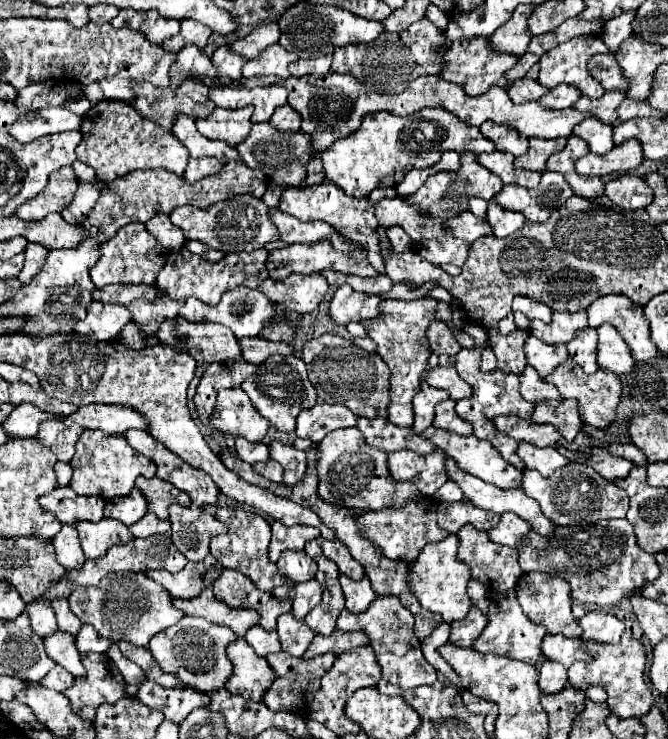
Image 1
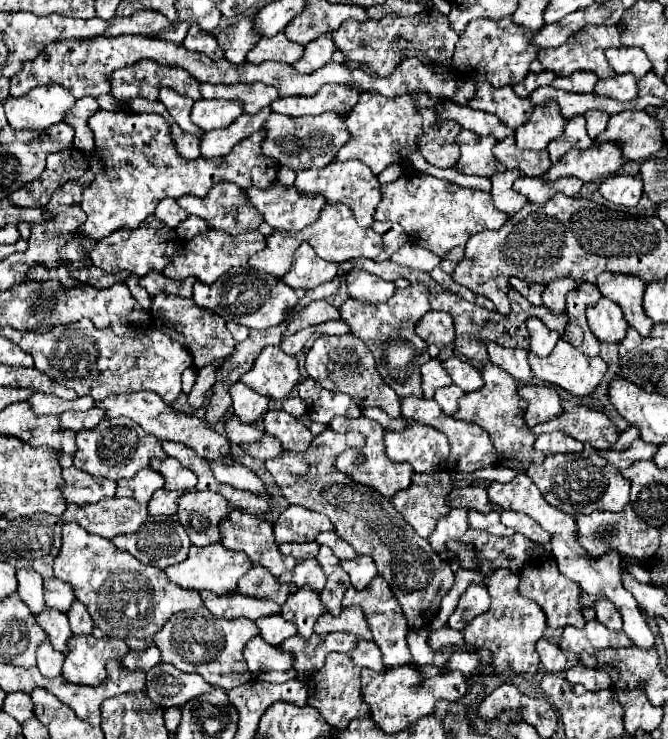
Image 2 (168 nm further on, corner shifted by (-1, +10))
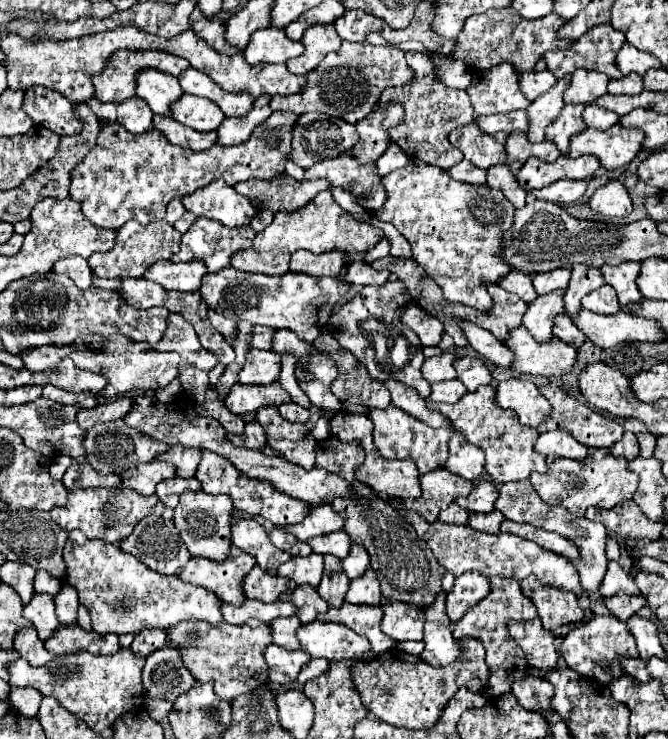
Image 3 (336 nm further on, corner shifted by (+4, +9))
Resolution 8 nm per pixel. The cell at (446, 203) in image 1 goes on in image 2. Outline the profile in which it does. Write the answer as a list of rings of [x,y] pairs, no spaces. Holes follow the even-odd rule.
[[[461,130],[461,134],[457,136],[457,144],[461,148],[461,158],[455,166],[459,172],[489,178],[493,172],[503,170],[493,156],[493,146],[497,144],[495,138],[479,136],[471,130]]]

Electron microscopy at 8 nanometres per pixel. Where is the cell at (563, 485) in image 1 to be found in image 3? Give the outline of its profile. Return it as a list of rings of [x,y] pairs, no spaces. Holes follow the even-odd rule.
[[[590,447],[588,457],[584,461],[564,459],[564,457],[546,457],[548,473],[532,473],[530,483],[536,489],[536,493],[550,505],[562,505],[572,515],[584,517],[588,507],[602,507],[610,509],[618,503],[632,499],[638,483],[638,475],[628,471],[628,461],[618,461],[608,449]]]

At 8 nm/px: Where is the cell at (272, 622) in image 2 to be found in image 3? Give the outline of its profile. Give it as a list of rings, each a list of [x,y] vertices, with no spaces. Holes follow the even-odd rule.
[[[284,617],[284,619],[274,619],[270,621],[270,629],[274,633],[274,645],[284,647],[284,649],[300,649],[298,639],[296,639],[296,629],[300,627],[298,617]]]

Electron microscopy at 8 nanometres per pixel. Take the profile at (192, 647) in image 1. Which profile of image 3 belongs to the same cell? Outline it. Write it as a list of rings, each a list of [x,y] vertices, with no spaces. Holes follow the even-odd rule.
[[[250,619],[244,625],[230,625],[226,621],[220,621],[218,625],[210,625],[206,621],[180,621],[174,627],[166,629],[168,633],[168,643],[174,643],[174,647],[182,653],[182,663],[186,665],[186,669],[190,669],[190,673],[194,675],[194,679],[198,683],[214,683],[214,693],[222,699],[232,701],[238,695],[246,695],[250,693],[254,687],[262,685],[268,681],[268,667],[266,661],[262,657],[264,649],[272,643],[272,633],[270,627],[258,619]]]

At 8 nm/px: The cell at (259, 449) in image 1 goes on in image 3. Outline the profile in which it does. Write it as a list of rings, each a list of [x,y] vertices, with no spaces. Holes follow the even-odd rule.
[[[172,313],[168,315],[168,327],[166,327],[166,333],[162,337],[162,341],[158,341],[154,345],[154,349],[160,349],[160,351],[166,351],[166,349],[172,349],[176,353],[180,353],[180,369],[178,369],[178,377],[182,381],[182,387],[184,387],[184,395],[190,397],[192,405],[194,405],[194,411],[204,415],[204,417],[210,417],[210,419],[216,419],[228,433],[234,433],[234,435],[242,435],[244,431],[244,421],[242,417],[230,413],[224,405],[224,401],[218,397],[218,393],[214,389],[210,389],[210,383],[208,383],[208,371],[218,363],[218,355],[216,353],[210,353],[208,349],[202,349],[196,333],[194,333],[194,327],[180,315]]]

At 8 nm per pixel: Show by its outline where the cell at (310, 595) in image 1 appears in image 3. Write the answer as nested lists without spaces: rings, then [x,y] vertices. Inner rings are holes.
[[[312,553],[308,557],[292,557],[288,563],[280,565],[278,575],[292,579],[296,585],[318,585],[322,579],[322,567],[324,567],[324,557],[318,553]]]

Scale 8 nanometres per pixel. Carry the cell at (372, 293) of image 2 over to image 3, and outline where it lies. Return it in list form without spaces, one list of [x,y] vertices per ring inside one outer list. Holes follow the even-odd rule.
[[[352,261],[348,265],[348,271],[346,271],[344,279],[348,283],[354,283],[354,285],[384,285],[388,281],[388,275],[390,275],[390,271],[386,271],[386,269],[376,271],[368,263]]]

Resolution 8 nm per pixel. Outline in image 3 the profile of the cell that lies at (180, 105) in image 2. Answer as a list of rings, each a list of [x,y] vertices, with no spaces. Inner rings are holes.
[[[144,69],[138,75],[136,95],[142,97],[154,113],[170,117],[170,105],[182,97],[182,87],[178,85],[176,77],[164,75],[156,69]]]

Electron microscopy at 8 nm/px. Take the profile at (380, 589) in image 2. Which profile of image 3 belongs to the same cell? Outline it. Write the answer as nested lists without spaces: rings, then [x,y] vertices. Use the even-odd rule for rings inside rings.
[[[368,569],[362,577],[350,581],[350,589],[346,593],[346,601],[378,607],[380,605],[380,599],[382,599],[380,585],[378,585],[376,573],[372,569]]]

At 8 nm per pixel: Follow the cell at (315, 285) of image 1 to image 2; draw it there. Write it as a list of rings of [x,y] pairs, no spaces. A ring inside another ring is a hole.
[[[301,244],[295,252],[291,272],[283,276],[283,282],[289,284],[291,288],[311,290],[323,282],[333,280],[337,276],[337,270],[339,264],[319,258],[309,244]]]

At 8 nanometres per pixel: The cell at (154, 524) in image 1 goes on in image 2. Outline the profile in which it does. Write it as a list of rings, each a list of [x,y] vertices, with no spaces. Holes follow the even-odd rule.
[[[157,490],[155,496],[151,498],[149,502],[149,514],[151,516],[157,516],[157,514],[163,514],[163,516],[171,516],[177,512],[177,498],[181,496],[183,492],[177,490],[177,492],[171,492],[171,490]]]

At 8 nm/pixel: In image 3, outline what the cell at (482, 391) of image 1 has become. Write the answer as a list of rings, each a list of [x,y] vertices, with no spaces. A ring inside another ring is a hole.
[[[494,385],[480,387],[474,393],[466,393],[458,403],[454,405],[432,405],[436,411],[440,411],[444,417],[448,417],[456,431],[466,435],[470,443],[480,447],[486,453],[486,465],[484,469],[490,473],[490,477],[498,483],[508,481],[522,481],[528,479],[532,471],[546,473],[546,461],[542,455],[534,451],[534,443],[538,439],[538,431],[520,425],[516,413],[512,409],[502,409],[494,401]]]

